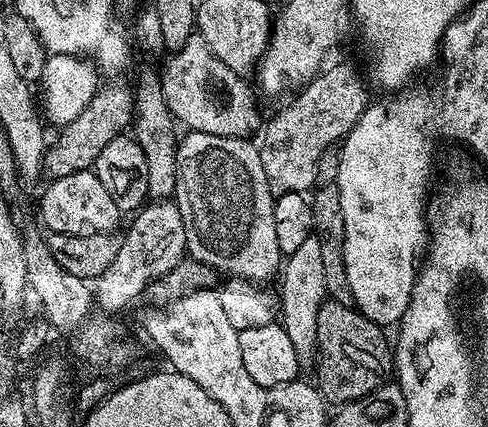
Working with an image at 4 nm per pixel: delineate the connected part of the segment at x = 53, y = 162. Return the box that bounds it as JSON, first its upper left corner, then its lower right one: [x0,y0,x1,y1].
[41,80,134,179]

